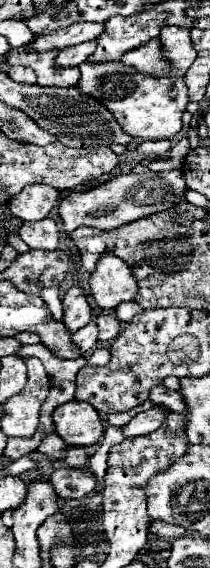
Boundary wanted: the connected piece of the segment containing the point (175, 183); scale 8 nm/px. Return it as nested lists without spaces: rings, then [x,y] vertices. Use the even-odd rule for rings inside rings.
[[[181,170],[171,172],[145,172],[145,174],[121,174],[89,192],[71,192],[61,198],[59,216],[63,220],[63,230],[71,232],[79,226],[93,226],[97,230],[113,230],[139,218],[147,218],[157,212],[167,212],[177,208],[185,200],[185,174]]]

